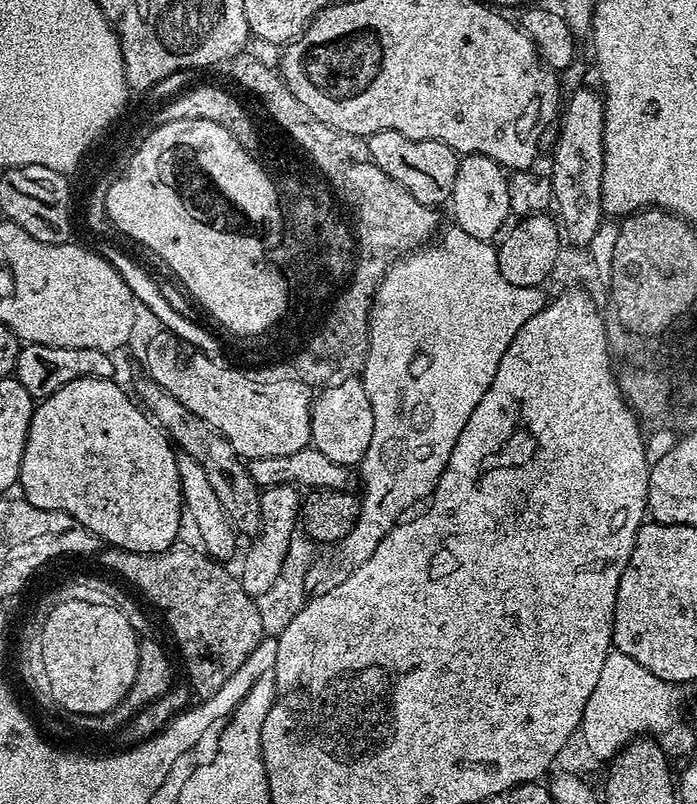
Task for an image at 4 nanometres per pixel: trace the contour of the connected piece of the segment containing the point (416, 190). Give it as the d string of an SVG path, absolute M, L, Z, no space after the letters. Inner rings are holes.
M382 130L367 137L369 157L394 182L398 182L418 202L428 208L447 205L452 198L454 180L458 174L458 153L437 140L411 140L394 130Z

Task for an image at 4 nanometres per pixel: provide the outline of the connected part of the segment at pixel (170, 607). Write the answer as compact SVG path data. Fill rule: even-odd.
M111 546L105 547L103 551L99 553L100 560L109 568L112 572L117 572L124 580L129 580L158 611L164 615L164 620L168 623L168 628L172 631L172 636L176 639L176 644L180 647L180 656L184 659L184 668L188 671L188 677L186 677L187 683L190 685L193 693L197 692L197 697L207 698L213 696L213 694L219 690L222 686L222 682L226 682L226 678L230 678L230 674L234 674L238 670L238 666L244 664L244 659L251 654L251 652L259 646L261 640L265 639L265 634L262 628L262 617L259 613L259 606L257 601L253 597L247 596L242 590L239 579L235 575L232 576L227 572L223 563L217 562L212 559L211 556L205 554L203 551L197 550L195 552L192 548L180 548L181 546L173 546L166 549L164 552L127 552L125 548L113 548Z

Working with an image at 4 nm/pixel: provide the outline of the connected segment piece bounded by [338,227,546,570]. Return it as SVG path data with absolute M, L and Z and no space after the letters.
M453 227L451 231L446 233L444 237L441 235L435 242L397 259L389 267L384 281L376 289L376 295L372 301L372 315L368 318L368 357L364 363L362 383L370 398L370 406L374 410L374 438L370 438L370 450L366 450L362 462L358 465L358 476L360 472L361 478L364 479L364 494L362 493L359 497L361 504L359 518L357 524L350 529L349 534L341 540L338 546L339 549L341 548L341 560L350 570L360 565L366 558L370 558L370 554L374 554L378 542L392 527L395 527L397 521L405 515L403 512L407 508L414 507L419 500L427 501L436 491L440 475L446 470L446 462L450 462L454 442L458 442L458 434L462 434L462 426L466 426L470 414L474 414L474 406L478 406L478 402L482 402L482 394L486 394L490 382L494 382L494 374L498 370L498 362L502 362L502 354L506 354L506 350L510 346L510 342L514 342L518 330L522 330L522 326L526 326L526 322L530 322L530 318L534 318L534 314L542 311L546 303L543 287L519 288L506 282L506 278L502 278L502 274L498 270L496 248L489 241L474 238L458 227Z

